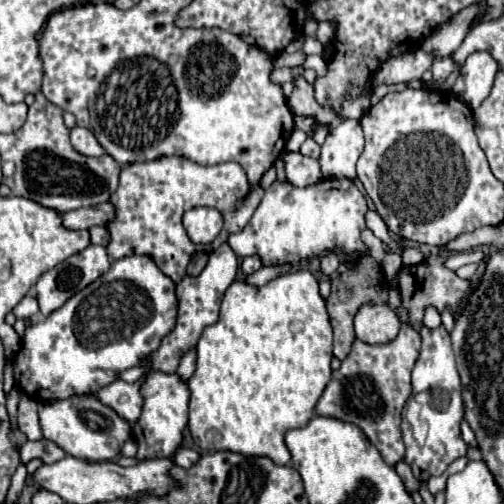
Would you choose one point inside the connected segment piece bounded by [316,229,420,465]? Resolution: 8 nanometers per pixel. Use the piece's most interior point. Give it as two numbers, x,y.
370,389

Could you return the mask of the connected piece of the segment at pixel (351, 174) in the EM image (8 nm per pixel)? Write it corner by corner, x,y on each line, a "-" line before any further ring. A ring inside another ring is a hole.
346,119
340,121
336,127
332,125
328,131
328,137
322,145
322,155
320,155
320,167
322,167
322,175
328,179
356,179
356,161
362,153
364,147
364,135
360,129
360,121
358,119

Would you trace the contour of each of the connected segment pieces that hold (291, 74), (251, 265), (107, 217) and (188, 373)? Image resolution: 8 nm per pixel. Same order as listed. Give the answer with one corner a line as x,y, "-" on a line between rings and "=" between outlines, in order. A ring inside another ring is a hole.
284,67
284,69
274,69
274,73
272,73
272,81
276,81
276,83
296,81
298,77
302,77
302,73
304,73
302,67
=
258,255
246,257
246,259
242,261
242,271
244,271
244,275
252,275
252,273
258,271
258,269
262,269
262,261
260,261
=
100,203
92,207
80,207
62,215
62,225
70,231
88,229
94,225
108,225
114,217
114,209
110,203
=
192,351
192,353
186,353
186,355
182,357
180,367
178,367
178,377
180,377
182,381
188,381
188,379
192,377
192,373
194,373
194,367
196,367
196,353

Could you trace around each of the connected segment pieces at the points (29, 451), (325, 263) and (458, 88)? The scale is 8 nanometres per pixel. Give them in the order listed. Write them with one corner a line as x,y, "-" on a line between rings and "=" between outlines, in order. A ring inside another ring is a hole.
38,439
38,441
26,441
22,447
20,447
20,459
22,459
22,465
30,463
32,459
42,459
48,463
56,463
64,457
66,453
50,439
=
330,251
326,257
322,257
322,273
332,275
338,269
338,265
340,265
340,259
334,251
=
472,53
460,71
452,93
470,109
478,109
480,103
490,95
496,73
498,65
490,53

